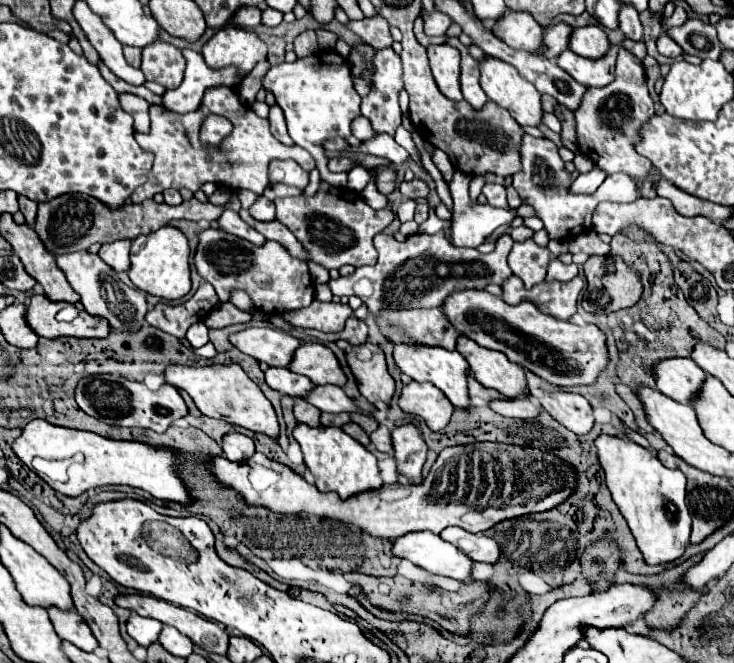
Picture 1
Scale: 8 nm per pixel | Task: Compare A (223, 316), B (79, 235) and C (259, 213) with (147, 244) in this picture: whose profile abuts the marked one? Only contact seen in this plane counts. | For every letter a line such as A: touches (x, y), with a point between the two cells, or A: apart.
A: apart
B: touches (150, 232)
C: apart

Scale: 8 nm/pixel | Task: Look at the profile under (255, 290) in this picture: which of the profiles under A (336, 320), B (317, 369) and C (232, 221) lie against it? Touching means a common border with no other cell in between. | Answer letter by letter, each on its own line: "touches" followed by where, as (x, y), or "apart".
A: touches (298, 309)
B: apart
C: touches (240, 237)

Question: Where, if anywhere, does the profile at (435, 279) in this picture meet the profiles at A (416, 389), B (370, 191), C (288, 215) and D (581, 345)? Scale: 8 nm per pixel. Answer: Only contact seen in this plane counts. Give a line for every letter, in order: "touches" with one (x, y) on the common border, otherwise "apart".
A: apart
B: apart
C: touches (376, 251)
D: touches (459, 291)

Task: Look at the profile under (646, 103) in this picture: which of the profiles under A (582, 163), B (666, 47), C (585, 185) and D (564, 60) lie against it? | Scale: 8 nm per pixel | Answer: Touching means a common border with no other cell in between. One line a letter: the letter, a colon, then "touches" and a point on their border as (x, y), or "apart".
A: touches (588, 157)
B: apart
C: touches (601, 169)
D: touches (614, 73)

